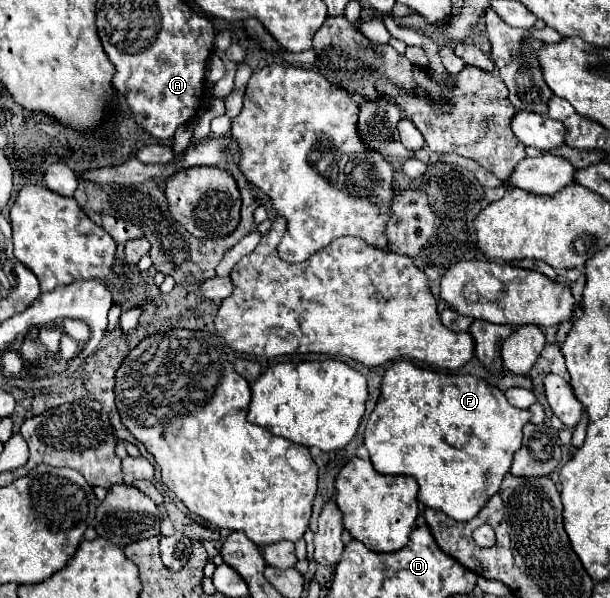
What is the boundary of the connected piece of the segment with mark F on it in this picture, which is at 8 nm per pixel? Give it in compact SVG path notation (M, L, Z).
M398 361L384 373L378 403L366 423L364 445L370 451L370 461L378 473L412 475L420 485L420 503L444 511L456 521L470 521L510 473L512 457L522 445L522 427L530 417L530 411L510 405L496 385L486 383L480 377L430 371L416 367L410 361Z

